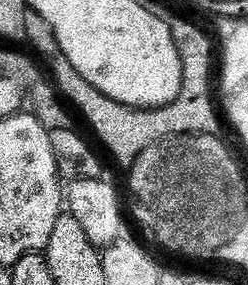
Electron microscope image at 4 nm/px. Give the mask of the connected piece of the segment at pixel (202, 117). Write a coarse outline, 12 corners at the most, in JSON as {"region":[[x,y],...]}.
{"region":[[68,57],[56,87],[123,170],[145,148],[218,135],[212,68],[184,62],[177,100],[139,110],[98,92]]}

